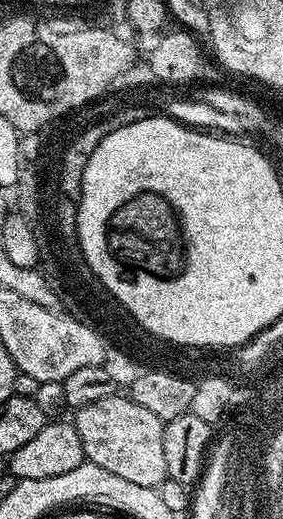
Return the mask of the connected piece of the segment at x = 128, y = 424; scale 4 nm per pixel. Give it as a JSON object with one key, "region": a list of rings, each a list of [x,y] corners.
{"region":[[[114,395],[95,403],[87,403],[87,407],[76,410],[75,417],[79,443],[83,445],[87,461],[103,467],[103,471],[111,471],[111,475],[119,475],[119,479],[139,483],[139,487],[156,489],[163,484],[167,477],[167,462],[163,456],[165,422],[159,419],[159,415],[151,415],[147,407],[139,407],[139,403],[135,403],[128,395]]]}

